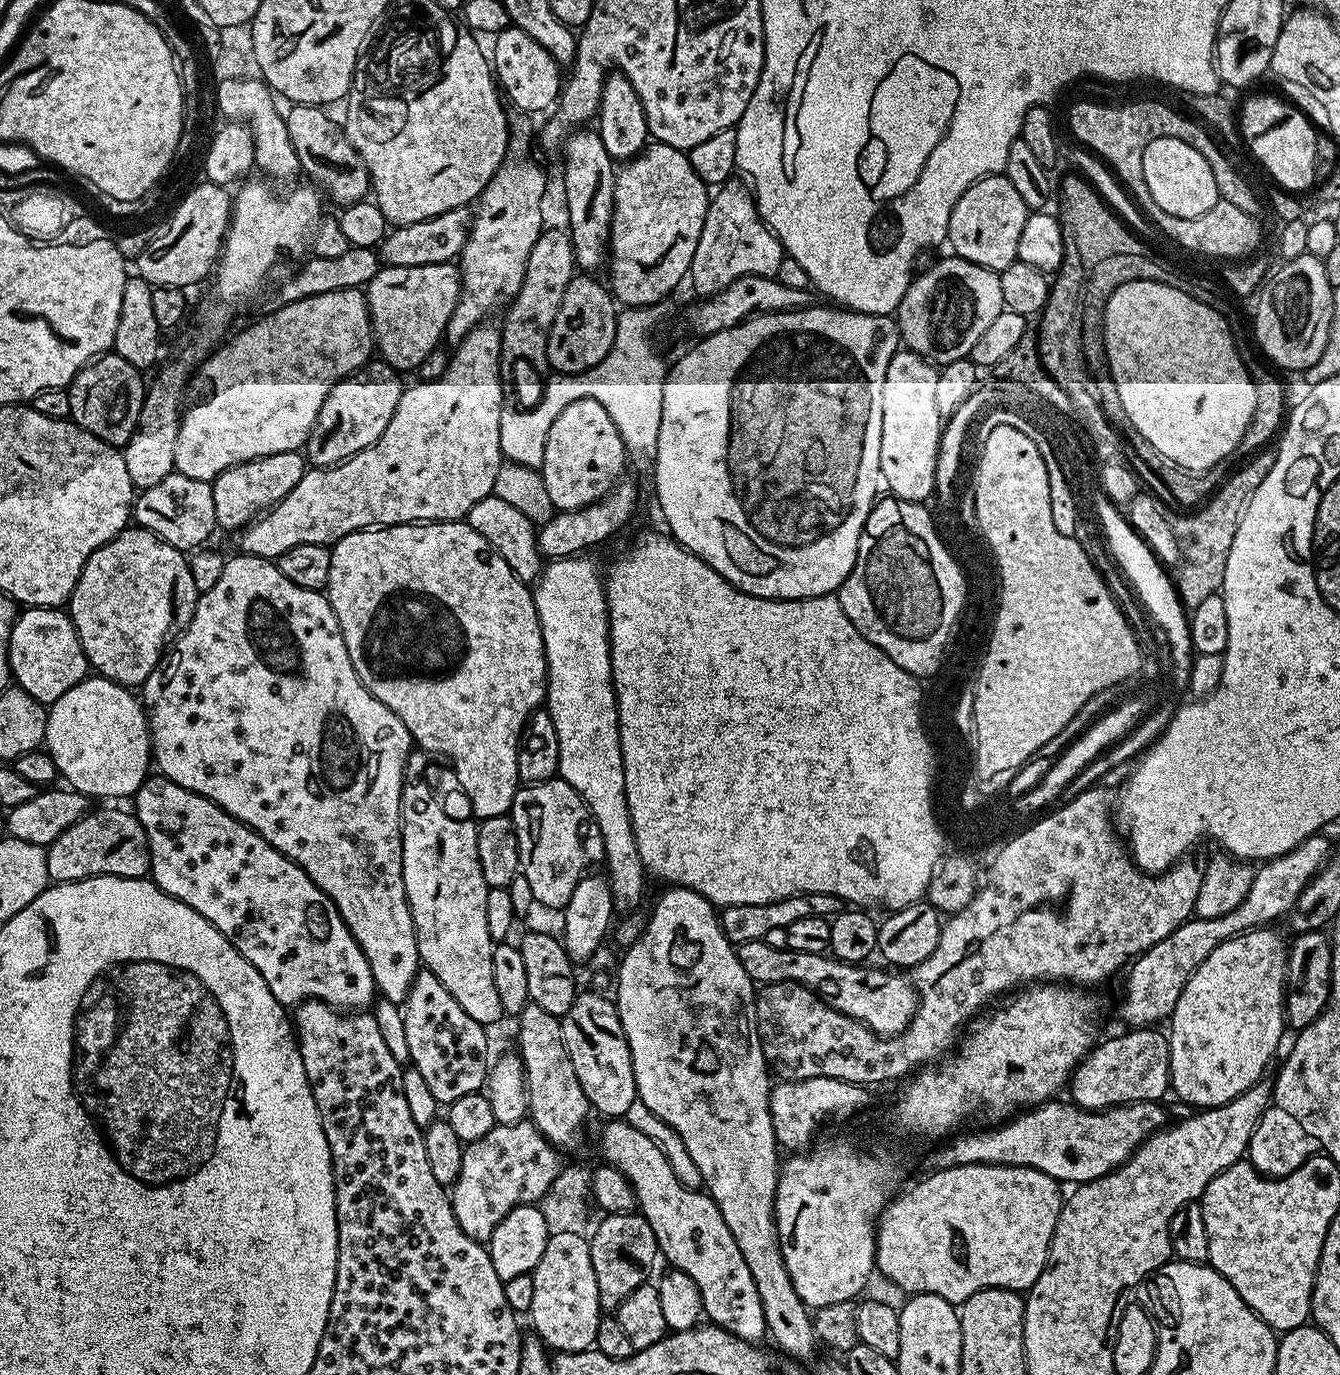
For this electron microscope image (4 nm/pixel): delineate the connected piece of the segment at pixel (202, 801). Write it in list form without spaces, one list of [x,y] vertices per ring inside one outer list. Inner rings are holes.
[[[163,774],[149,775],[141,788],[136,791],[134,803],[136,803],[134,815],[140,825],[144,827],[144,833],[148,839],[148,853],[152,855],[150,876],[156,887],[160,888],[166,895],[173,896],[174,899],[190,906],[202,918],[206,918],[212,923],[237,948],[242,954],[242,958],[250,961],[258,970],[258,974],[262,974],[266,986],[270,986],[270,994],[274,994],[276,1000],[285,1006],[296,1006],[305,1000],[322,1000],[340,1010],[360,1010],[373,1003],[377,990],[366,954],[353,938],[352,931],[345,926],[339,910],[336,909],[335,902],[325,896],[324,891],[293,860],[287,860],[274,846],[266,843],[254,829],[248,828],[241,820],[235,820],[233,816],[223,812],[213,800],[208,800],[196,792],[178,786]]]

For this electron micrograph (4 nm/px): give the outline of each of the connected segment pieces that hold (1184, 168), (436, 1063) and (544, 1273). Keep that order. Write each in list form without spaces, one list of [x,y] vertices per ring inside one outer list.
[[[1154,138],[1142,154],[1142,174],[1154,202],[1158,202],[1166,214],[1174,214],[1174,218],[1198,218],[1220,199],[1216,179],[1206,158],[1202,158],[1194,146],[1178,138]]]
[[[417,971],[402,1011],[408,1060],[411,1067],[426,1078],[426,1086],[430,1086],[437,1105],[447,1106],[462,1098],[462,1094],[474,1094],[485,1087],[490,1067],[485,1025],[474,1022],[474,1018],[458,1006],[454,994],[442,986],[433,972]]]
[[[567,1232],[549,1235],[546,1250],[542,1250],[542,1258],[538,1258],[531,1276],[534,1284],[533,1306],[530,1318],[535,1335],[544,1341],[549,1349],[556,1352],[587,1352],[595,1345],[598,1326],[602,1319],[602,1309],[598,1298],[598,1278],[594,1278],[594,1262],[590,1258],[590,1240],[579,1232]]]

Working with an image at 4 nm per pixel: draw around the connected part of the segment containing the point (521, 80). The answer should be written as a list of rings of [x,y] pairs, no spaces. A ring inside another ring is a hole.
[[[506,27],[495,33],[490,51],[490,63],[494,69],[494,79],[507,103],[522,112],[547,113],[559,101],[562,91],[562,68],[557,64],[546,46],[538,46],[530,34],[520,28]],[[561,72],[561,76],[560,76]],[[548,108],[548,109],[547,109]]]

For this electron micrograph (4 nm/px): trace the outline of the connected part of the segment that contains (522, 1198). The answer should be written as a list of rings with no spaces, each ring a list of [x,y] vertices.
[[[531,1122],[496,1123],[489,1132],[482,1134],[482,1138],[471,1141],[464,1150],[462,1170],[450,1188],[452,1209],[466,1235],[471,1240],[487,1242],[491,1240],[498,1222],[502,1222],[510,1210],[520,1204],[535,1205],[543,1200],[555,1182],[556,1175],[562,1170],[562,1163],[556,1155],[558,1152],[554,1145]]]

